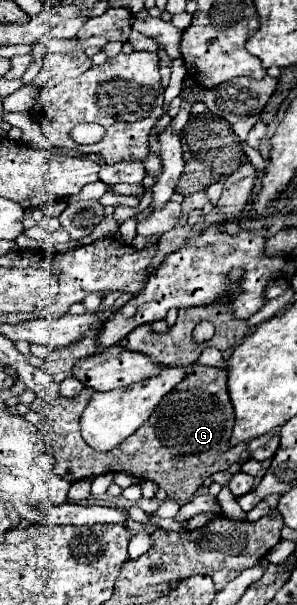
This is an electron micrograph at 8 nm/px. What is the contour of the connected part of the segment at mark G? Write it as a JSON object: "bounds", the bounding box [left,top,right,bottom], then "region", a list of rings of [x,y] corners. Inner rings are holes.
{"bounds":[38,368,250,500],"region":[[[210,368],[210,372],[218,376],[204,376],[204,396],[196,400],[182,400],[174,394],[168,394],[166,400],[162,400],[156,412],[150,416],[148,424],[140,426],[128,440],[124,440],[124,444],[116,446],[110,452],[94,452],[84,444],[80,436],[80,404],[70,404],[68,398],[56,400],[54,404],[50,404],[50,410],[46,410],[46,416],[38,424],[38,430],[46,440],[46,452],[56,462],[56,474],[68,482],[76,482],[108,472],[128,472],[140,480],[144,478],[156,482],[168,492],[168,498],[172,500],[192,500],[204,478],[228,470],[234,460],[240,460],[240,464],[244,464],[250,458],[248,454],[244,456],[244,452],[240,454],[240,458],[222,458],[224,452],[232,448],[228,440],[234,426],[234,412],[228,396],[226,370]]]}

